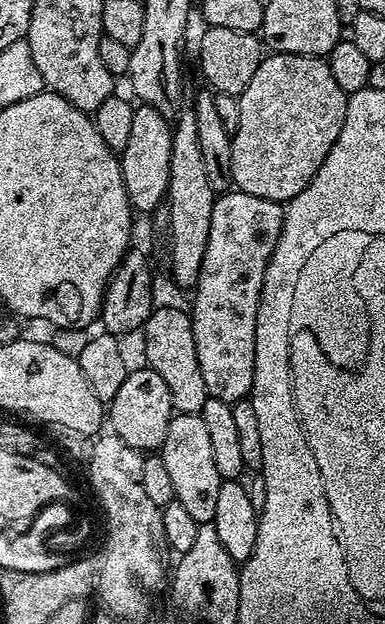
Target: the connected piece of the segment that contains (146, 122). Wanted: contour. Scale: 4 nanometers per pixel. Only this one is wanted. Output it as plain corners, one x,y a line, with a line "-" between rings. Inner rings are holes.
139,104
136,107
129,142
125,142
125,150
121,153
125,190
136,213
151,214
164,203
169,186
169,154
173,150
171,130
168,117
162,116
148,104

